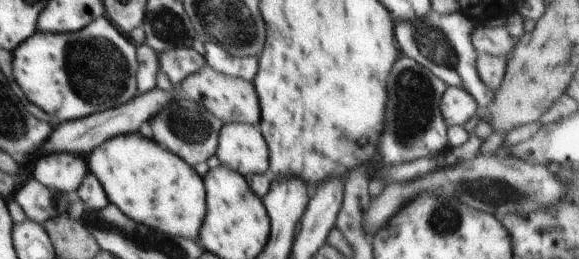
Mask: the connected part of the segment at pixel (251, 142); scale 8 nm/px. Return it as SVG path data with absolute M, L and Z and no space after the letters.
M245 123L223 124L216 150L216 155L223 165L236 170L244 177L248 174L264 174L266 176L269 175L269 178L272 179L273 176L269 172L268 154L267 143L258 127Z

